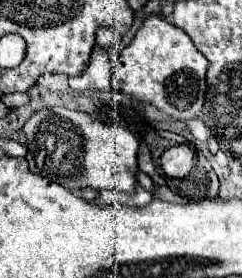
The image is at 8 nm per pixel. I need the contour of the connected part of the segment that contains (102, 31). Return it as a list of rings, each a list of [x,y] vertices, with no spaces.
[[[99,28],[96,32],[95,44],[101,46],[101,48],[110,48],[111,46],[115,46],[120,44],[121,40],[118,34],[110,28]]]

